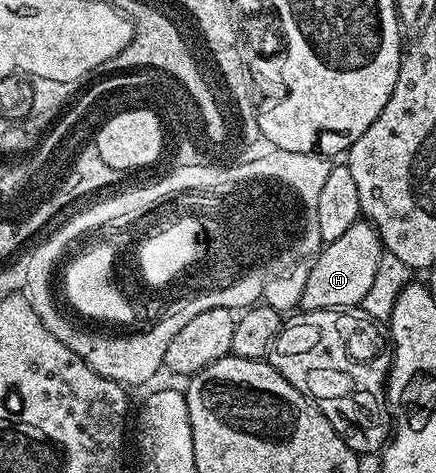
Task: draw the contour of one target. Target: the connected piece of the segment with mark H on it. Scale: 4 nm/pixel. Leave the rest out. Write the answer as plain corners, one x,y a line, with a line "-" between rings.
361,221
350,225
345,235
338,237
338,241
327,244
311,260
309,277
306,278
306,287
299,306
305,311
339,311
345,307
360,307
378,271
381,254
380,235
371,223

